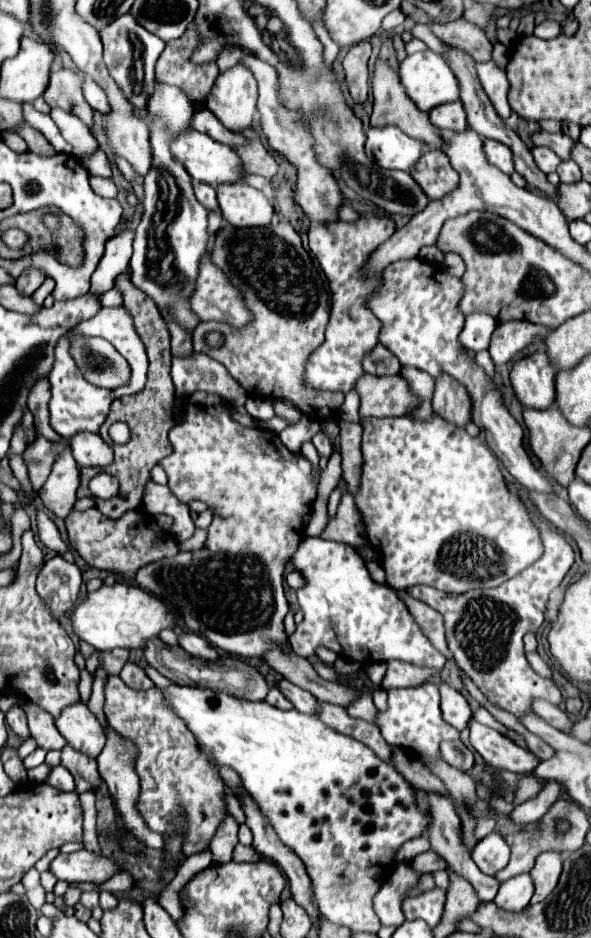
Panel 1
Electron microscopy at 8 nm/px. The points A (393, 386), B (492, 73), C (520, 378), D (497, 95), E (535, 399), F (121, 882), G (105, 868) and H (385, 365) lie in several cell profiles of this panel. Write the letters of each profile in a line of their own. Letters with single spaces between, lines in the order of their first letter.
A
B D
C E
F
G
H

